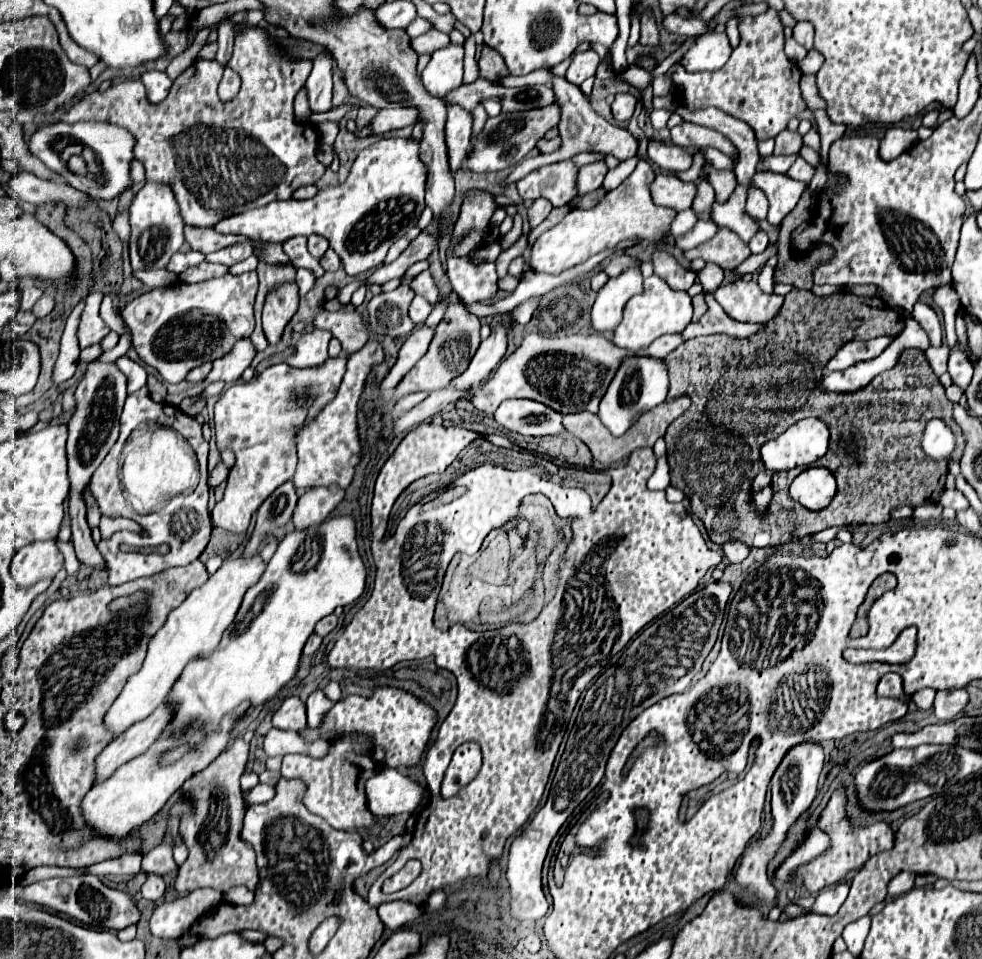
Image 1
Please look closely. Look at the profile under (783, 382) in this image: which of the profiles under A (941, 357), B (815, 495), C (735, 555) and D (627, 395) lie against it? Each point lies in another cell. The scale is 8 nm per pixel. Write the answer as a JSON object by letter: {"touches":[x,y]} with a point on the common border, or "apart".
{"A":{"touches":[930,364]},"B":{"touches":[806,506]},"C":{"touches":[738,540]},"D":{"touches":[668,376]}}

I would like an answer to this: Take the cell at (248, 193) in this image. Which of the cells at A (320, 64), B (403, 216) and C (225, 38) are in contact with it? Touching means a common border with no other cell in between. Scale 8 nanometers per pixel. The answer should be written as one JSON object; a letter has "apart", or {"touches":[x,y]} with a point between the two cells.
{"A":{"touches":[308,74]},"B":{"touches":[252,208]},"C":{"touches":[231,53]}}

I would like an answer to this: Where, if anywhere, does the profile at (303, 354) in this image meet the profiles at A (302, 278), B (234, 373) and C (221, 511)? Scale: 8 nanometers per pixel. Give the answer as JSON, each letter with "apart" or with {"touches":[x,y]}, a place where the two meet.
{"A":"apart","B":"apart","C":{"touches":[294,366]}}

